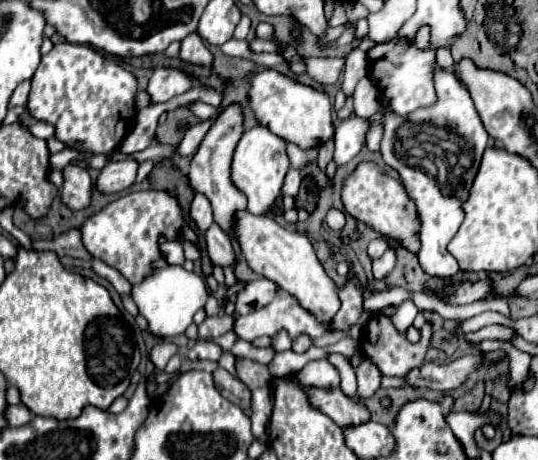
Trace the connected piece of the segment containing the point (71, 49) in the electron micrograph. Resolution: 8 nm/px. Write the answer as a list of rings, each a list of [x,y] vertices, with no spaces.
[[[60,43],[52,47],[48,55],[42,57],[36,75],[32,77],[32,91],[28,97],[28,109],[36,119],[42,119],[56,127],[56,137],[72,149],[92,151],[92,153],[114,153],[124,135],[132,129],[136,119],[136,79],[116,61],[106,59],[88,45]]]

